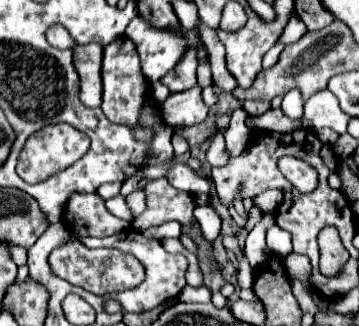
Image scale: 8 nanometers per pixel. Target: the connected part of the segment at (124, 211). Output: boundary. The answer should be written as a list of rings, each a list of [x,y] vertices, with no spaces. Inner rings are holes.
[[[118,194],[118,196],[114,196],[114,198],[110,198],[108,202],[106,202],[106,208],[116,216],[116,218],[128,218],[130,222],[132,222],[132,216],[130,216],[130,210],[128,210],[128,206],[126,206],[126,202],[124,202],[124,198]]]

